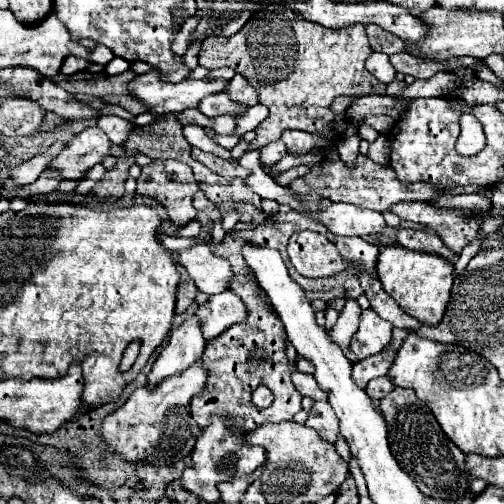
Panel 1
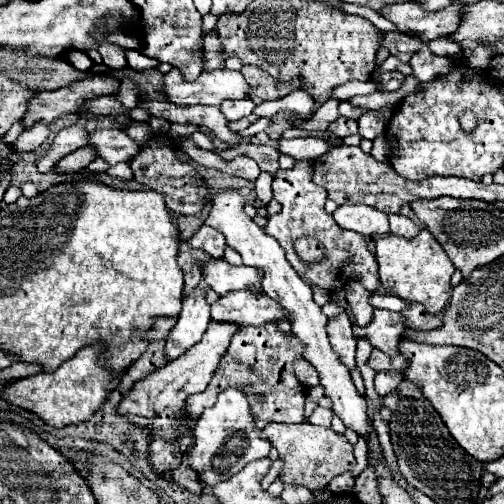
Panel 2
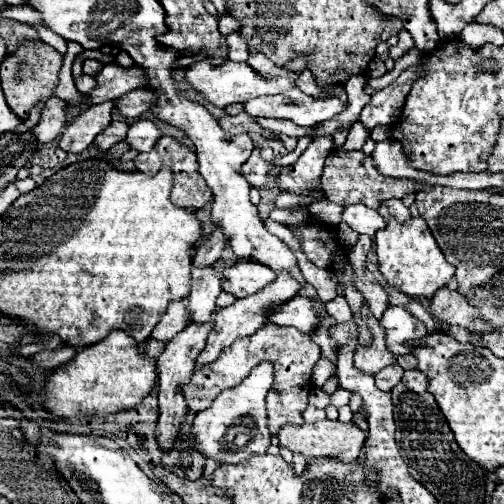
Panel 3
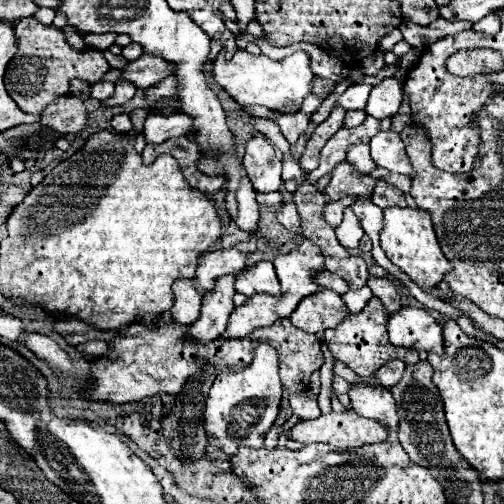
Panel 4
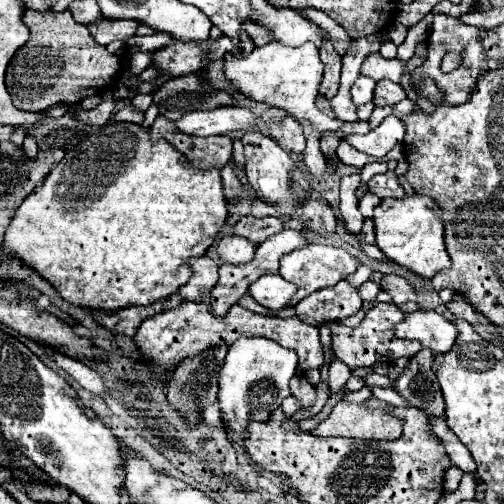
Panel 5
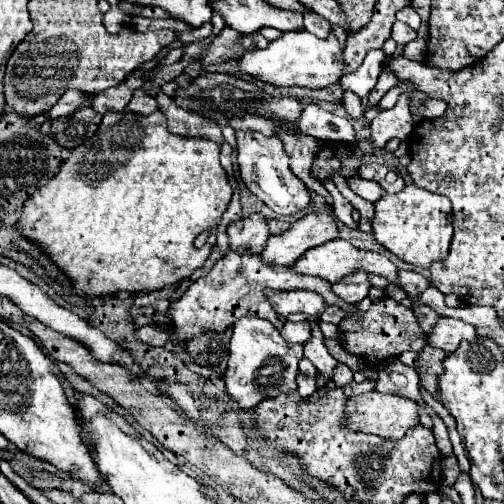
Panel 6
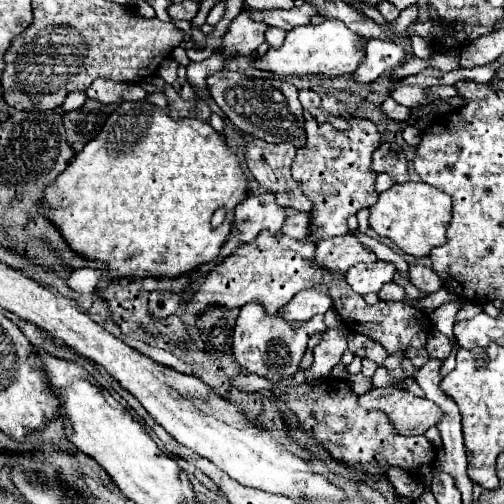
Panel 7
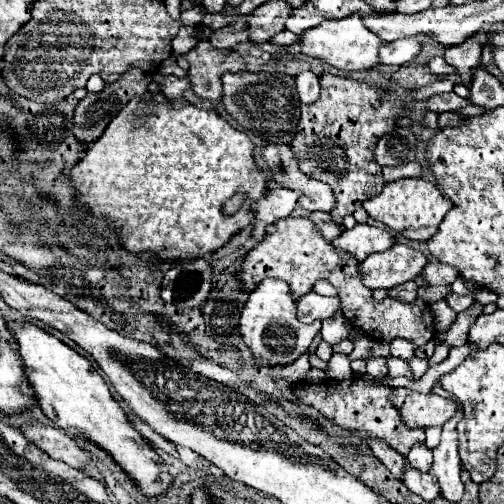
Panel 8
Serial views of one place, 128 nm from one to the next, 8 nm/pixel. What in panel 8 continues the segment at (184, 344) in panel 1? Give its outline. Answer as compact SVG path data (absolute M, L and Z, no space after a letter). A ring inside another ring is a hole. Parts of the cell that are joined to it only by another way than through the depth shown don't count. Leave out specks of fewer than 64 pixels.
M274 188L268 190L260 200L256 200L250 210L254 212L254 228L252 228L252 238L260 242L264 238L266 226L274 224L280 218L288 218L298 202L298 192L296 190L286 190L286 188Z

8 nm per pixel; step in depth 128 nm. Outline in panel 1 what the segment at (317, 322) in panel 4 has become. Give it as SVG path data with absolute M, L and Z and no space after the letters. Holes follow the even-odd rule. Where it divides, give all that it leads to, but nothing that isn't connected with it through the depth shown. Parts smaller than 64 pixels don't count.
M224 290L216 296L208 296L208 300L196 308L196 318L200 320L204 338L212 340L228 326L246 320L248 312L244 302L232 290Z

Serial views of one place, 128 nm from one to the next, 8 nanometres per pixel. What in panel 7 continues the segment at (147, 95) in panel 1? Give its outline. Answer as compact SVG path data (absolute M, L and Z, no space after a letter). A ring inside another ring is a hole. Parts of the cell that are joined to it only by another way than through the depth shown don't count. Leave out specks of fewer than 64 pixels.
M324 20L320 26L300 26L286 34L286 40L280 48L270 48L264 56L258 56L252 66L258 70L268 70L278 76L324 76L338 78L352 74L364 58L364 50L358 50L356 44L362 36L346 28L340 20ZM358 230L356 231L357 232L353 232L353 234L363 245L373 251L378 259L394 263L400 274L407 279L409 278L409 265L405 262L401 255L395 253L378 240L368 237L365 234L360 233Z

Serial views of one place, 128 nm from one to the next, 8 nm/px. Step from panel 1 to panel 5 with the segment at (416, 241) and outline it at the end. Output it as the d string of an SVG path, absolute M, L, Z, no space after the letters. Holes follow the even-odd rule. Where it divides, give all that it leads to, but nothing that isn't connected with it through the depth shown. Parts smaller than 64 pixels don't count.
M386 172L386 174L378 174L370 180L370 190L372 194L376 194L380 200L384 198L404 198L404 190L398 184L398 176L394 172Z

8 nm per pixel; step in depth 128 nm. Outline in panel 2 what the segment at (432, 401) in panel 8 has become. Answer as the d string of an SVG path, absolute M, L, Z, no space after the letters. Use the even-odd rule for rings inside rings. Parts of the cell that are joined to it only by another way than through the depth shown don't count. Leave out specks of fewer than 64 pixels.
M308 422L268 424L266 428L262 428L262 436L270 440L270 444L278 450L280 458L284 460L284 466L278 476L284 486L304 486L316 492L326 488L334 476L348 472L356 464L356 458L352 454L354 446L346 440L346 436L338 436L332 428L314 426Z

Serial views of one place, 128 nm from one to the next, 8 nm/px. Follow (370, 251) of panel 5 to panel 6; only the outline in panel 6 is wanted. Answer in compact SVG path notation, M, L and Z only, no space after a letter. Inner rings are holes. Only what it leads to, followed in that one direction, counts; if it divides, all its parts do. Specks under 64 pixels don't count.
M294 128L286 130L282 134L282 142L286 146L286 152L290 154L292 160L292 172L296 172L296 176L306 184L306 186L318 194L322 195L327 203L333 208L333 198L323 185L311 179L310 166L314 160L314 154L324 146L324 142L316 140L316 138L308 138L302 136L298 132L294 132Z

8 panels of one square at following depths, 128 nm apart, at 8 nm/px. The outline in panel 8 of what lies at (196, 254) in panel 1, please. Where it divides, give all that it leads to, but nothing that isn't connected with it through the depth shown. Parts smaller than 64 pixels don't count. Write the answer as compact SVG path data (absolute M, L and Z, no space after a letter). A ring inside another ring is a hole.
M308 292L306 296L296 300L296 308L298 308L298 320L300 322L326 320L340 308L340 300L338 298L320 296L316 292Z

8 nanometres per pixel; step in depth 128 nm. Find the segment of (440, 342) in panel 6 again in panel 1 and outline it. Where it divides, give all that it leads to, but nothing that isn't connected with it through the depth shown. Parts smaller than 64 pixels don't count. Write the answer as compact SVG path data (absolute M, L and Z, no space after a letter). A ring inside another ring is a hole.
M362 310L358 332L352 336L350 350L358 360L382 352L392 338L392 324L382 320L374 310Z

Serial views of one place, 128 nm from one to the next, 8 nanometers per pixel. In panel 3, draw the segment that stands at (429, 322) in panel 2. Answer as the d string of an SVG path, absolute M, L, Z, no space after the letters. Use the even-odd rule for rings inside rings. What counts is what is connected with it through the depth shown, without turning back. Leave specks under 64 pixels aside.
M448 288L438 290L436 296L430 300L430 314L434 320L440 320L444 324L460 324L476 332L492 330L484 320L478 318L478 310L472 308L462 294Z

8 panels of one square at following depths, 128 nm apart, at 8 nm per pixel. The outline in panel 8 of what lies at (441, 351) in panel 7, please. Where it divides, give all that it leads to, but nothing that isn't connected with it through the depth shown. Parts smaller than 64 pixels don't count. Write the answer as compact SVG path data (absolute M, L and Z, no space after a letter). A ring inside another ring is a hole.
M474 302L466 312L460 312L454 320L454 324L446 330L434 336L434 340L444 340L444 344L448 346L462 346L468 340L468 330L472 326L472 322L482 314L482 306L478 302Z

